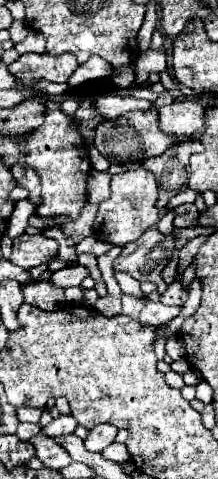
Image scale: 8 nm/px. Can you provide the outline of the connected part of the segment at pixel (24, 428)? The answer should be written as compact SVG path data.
M20 424L16 436L20 436L20 440L28 442L28 440L30 440L34 434L38 434L38 432L40 432L40 424Z

